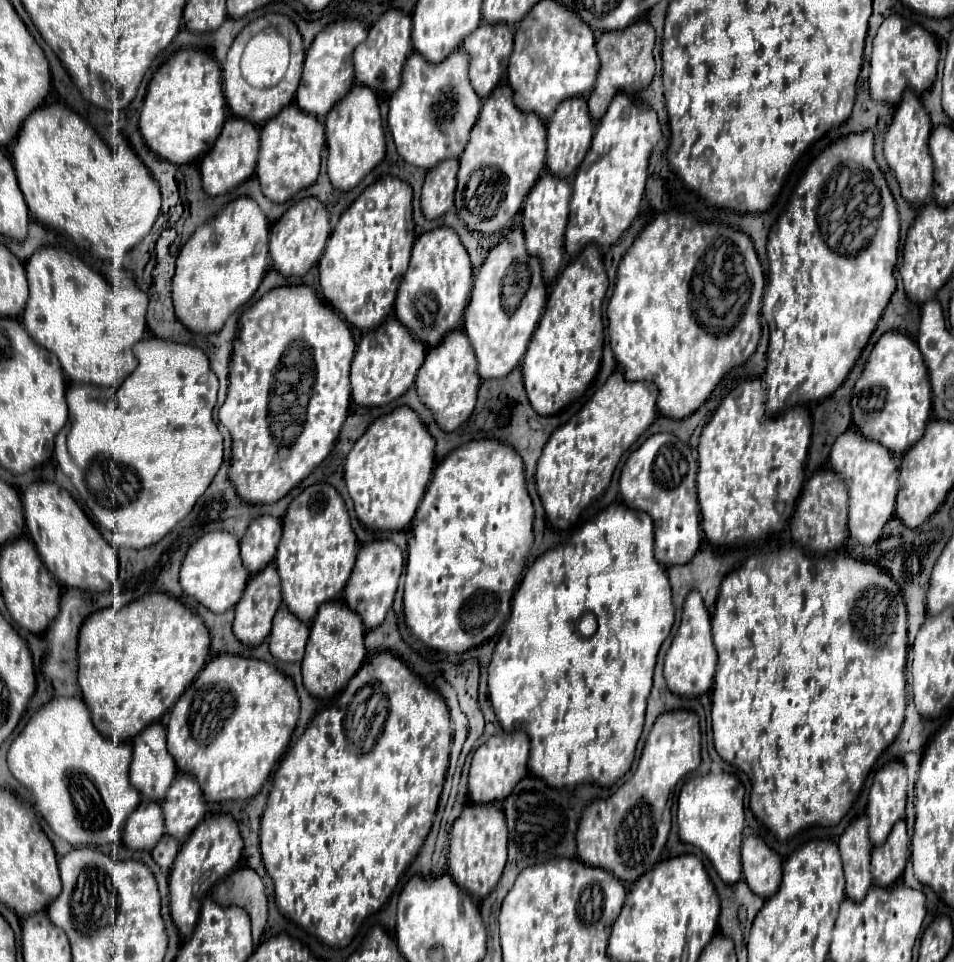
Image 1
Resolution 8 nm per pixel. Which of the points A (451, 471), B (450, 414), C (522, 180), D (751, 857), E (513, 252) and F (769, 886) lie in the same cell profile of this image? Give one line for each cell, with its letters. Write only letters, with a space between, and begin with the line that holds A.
A
B
C
D F
E

